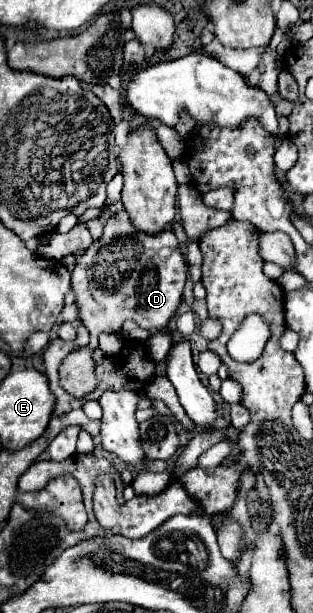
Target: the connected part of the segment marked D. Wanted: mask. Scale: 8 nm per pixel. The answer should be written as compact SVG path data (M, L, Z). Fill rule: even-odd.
M125 209L115 211L105 223L101 239L77 259L71 273L79 321L91 335L89 347L97 347L101 333L117 333L127 319L149 331L149 337L163 331L181 303L185 279L187 263L173 231L147 235L131 225Z

